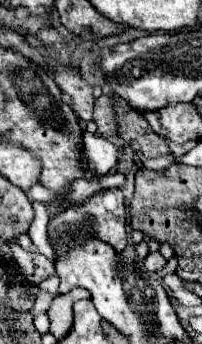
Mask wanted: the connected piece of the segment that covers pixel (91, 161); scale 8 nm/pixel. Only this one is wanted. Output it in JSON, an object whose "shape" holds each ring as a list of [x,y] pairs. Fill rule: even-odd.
{"shape":[[[84,133],[84,151],[86,151],[86,161],[94,171],[100,171],[100,175],[110,173],[110,169],[116,165],[120,149],[110,143],[104,137],[96,137],[92,133]]]}

